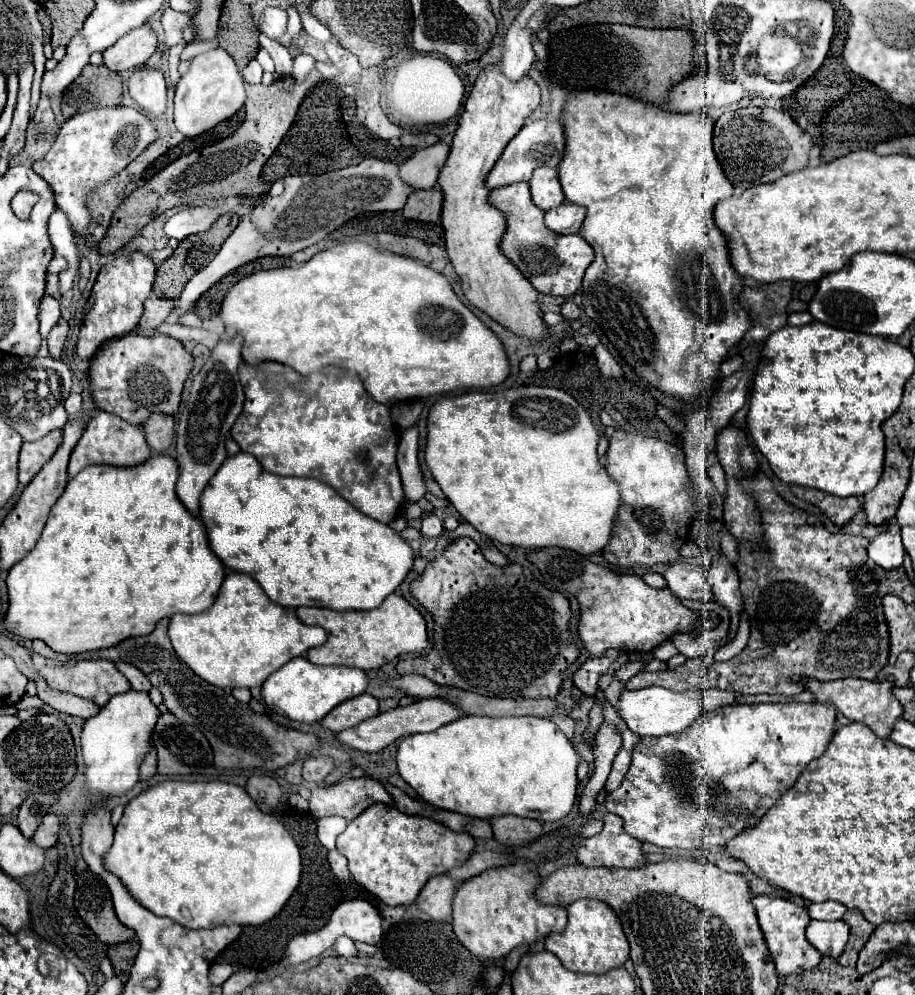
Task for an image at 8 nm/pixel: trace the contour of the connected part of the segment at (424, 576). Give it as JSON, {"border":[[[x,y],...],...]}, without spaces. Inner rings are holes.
{"border":[[[471,538],[453,540],[411,582],[411,594],[435,620],[435,638],[429,654],[397,664],[399,674],[421,674],[435,684],[473,690],[497,698],[553,698],[561,690],[563,672],[577,660],[579,650],[569,632],[569,600],[541,586],[527,568],[517,564],[495,566],[487,562]]]}

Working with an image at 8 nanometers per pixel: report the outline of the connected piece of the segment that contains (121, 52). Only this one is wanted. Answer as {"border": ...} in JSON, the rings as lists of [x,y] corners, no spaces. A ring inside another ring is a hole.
{"border":[[[149,24],[139,26],[129,32],[113,46],[103,52],[103,64],[111,68],[111,72],[123,72],[137,66],[143,66],[151,54],[157,50],[157,34]]]}

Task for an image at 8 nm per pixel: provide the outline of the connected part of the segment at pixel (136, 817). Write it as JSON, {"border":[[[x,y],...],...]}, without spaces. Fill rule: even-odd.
{"border":[[[165,780],[159,782],[157,786],[149,788],[149,790],[143,790],[139,796],[135,796],[125,806],[125,814],[119,820],[119,824],[115,826],[113,846],[109,848],[109,852],[105,852],[103,864],[111,874],[115,874],[121,880],[121,884],[127,888],[127,892],[141,906],[145,906],[147,910],[151,910],[157,916],[167,916],[167,918],[179,922],[185,928],[213,928],[213,926],[219,926],[219,924],[239,924],[239,926],[265,924],[283,908],[283,904],[295,892],[295,888],[299,884],[299,876],[301,876],[301,854],[299,854],[299,848],[297,848],[295,840],[285,830],[285,826],[275,816],[263,814],[241,786],[227,784],[227,782],[222,781]]]}

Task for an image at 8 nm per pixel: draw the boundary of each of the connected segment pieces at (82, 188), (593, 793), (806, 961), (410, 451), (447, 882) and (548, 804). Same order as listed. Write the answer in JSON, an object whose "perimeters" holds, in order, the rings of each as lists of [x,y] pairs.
{"perimeters":[[[[113,106],[103,110],[91,110],[63,122],[55,144],[51,146],[45,158],[33,164],[33,170],[55,192],[55,204],[67,214],[73,232],[81,234],[89,226],[85,196],[91,192],[91,188],[119,174],[155,140],[157,140],[155,124],[135,108]]],[[[603,724],[599,734],[597,734],[595,750],[593,750],[593,754],[595,754],[595,772],[589,778],[585,790],[579,798],[579,812],[583,816],[589,816],[595,810],[595,806],[597,806],[595,798],[605,786],[605,780],[611,772],[611,762],[613,762],[619,748],[621,748],[621,740],[619,740],[616,727],[611,724]]],[[[767,894],[755,896],[753,904],[757,908],[757,918],[759,918],[759,926],[765,934],[765,942],[769,946],[769,952],[773,954],[777,974],[781,974],[781,976],[801,974],[803,970],[809,970],[809,968],[819,964],[821,954],[817,952],[817,948],[813,948],[805,940],[805,928],[811,922],[811,916],[809,916],[805,906],[797,906],[785,898],[773,898]]],[[[411,426],[401,432],[399,438],[399,450],[397,450],[397,466],[401,472],[403,488],[405,488],[405,502],[413,504],[419,498],[425,496],[427,488],[419,470],[419,460],[417,460],[417,428]]],[[[445,874],[433,876],[419,892],[415,904],[421,912],[429,914],[437,922],[447,922],[451,918],[451,898],[455,894],[457,882]]],[[[463,716],[451,724],[427,734],[411,734],[403,738],[397,748],[397,768],[401,778],[431,806],[459,812],[473,818],[493,818],[515,814],[523,818],[539,818],[541,822],[555,822],[565,818],[577,796],[577,764],[581,756],[571,742],[549,718],[513,716]]]]}

